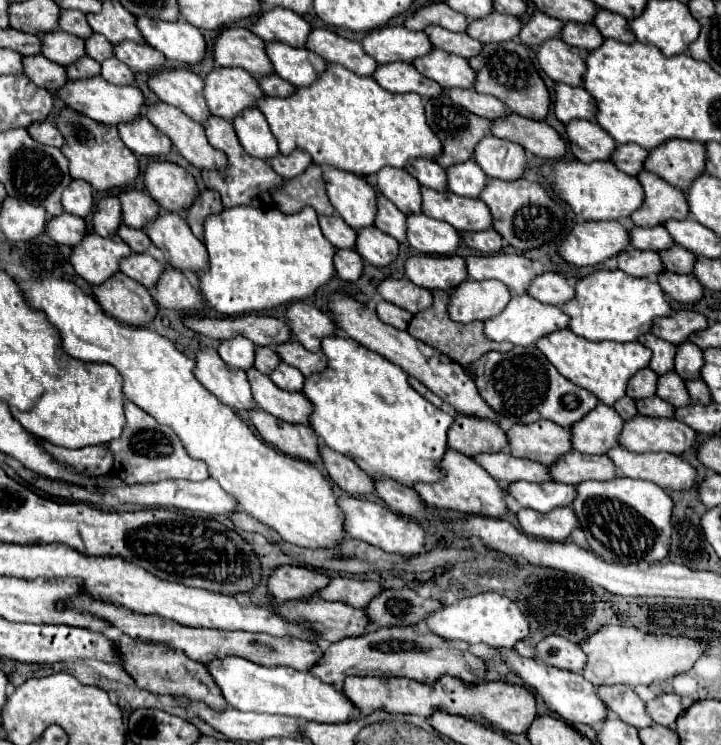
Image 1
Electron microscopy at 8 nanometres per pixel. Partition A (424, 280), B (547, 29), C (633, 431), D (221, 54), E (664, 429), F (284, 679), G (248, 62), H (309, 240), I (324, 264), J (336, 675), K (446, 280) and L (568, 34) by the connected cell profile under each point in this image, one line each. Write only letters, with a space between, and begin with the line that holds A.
A K
B
C E
D G
F
H I
J
L

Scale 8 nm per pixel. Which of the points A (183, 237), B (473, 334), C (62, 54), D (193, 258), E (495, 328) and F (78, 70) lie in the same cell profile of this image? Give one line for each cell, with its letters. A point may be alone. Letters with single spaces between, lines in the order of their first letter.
A D
B
C
E
F

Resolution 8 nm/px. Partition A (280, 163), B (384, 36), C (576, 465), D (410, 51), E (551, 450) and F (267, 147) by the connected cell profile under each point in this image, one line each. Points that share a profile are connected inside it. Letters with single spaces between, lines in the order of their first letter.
A
B D
C
E
F

